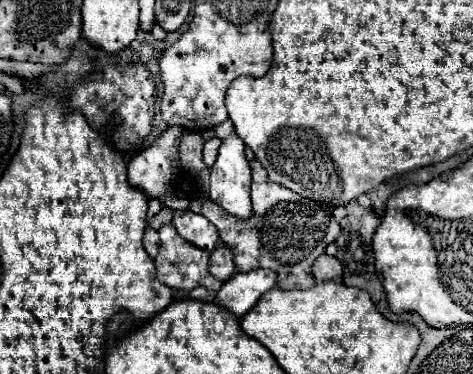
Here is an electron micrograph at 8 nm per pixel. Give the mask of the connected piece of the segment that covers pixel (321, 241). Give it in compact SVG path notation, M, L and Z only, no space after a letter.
M256 159L250 161L250 167L252 167L252 207L254 207L252 219L244 221L230 215L212 201L202 203L196 185L192 185L192 191L188 193L190 209L202 213L206 219L216 225L216 229L220 231L220 239L234 253L234 263L238 271L246 272L264 267L278 273L280 289L314 287L316 279L312 275L312 263L340 235L340 223L332 219L330 207L272 183L264 167Z

